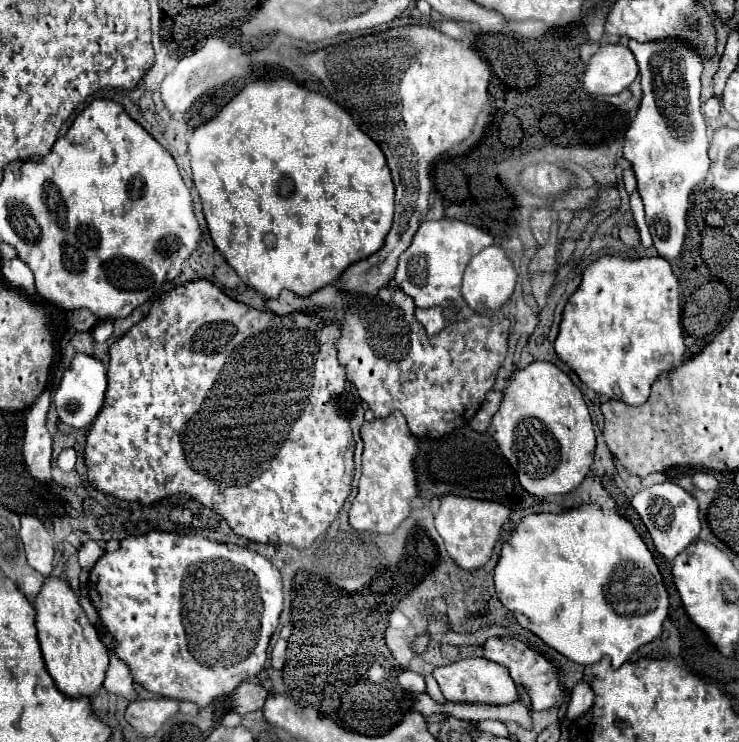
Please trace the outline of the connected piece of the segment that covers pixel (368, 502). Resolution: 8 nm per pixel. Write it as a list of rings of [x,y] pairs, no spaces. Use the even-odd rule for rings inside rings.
[[[396,410],[388,418],[376,418],[372,422],[366,422],[360,430],[364,452],[362,452],[362,476],[358,480],[358,494],[352,502],[352,508],[348,512],[348,522],[354,530],[360,532],[376,532],[376,534],[392,534],[404,518],[410,514],[410,498],[416,496],[416,476],[414,476],[414,456],[418,452],[418,440],[410,434],[404,416]]]

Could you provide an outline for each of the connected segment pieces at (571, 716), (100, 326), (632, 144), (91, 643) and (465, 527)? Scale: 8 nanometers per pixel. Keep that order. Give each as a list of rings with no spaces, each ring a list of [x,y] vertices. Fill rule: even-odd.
[[[576,684],[574,690],[570,692],[570,700],[566,706],[566,718],[568,720],[576,720],[578,716],[582,716],[594,702],[594,694],[592,688],[588,684]]]
[[[100,320],[94,328],[92,328],[92,336],[96,342],[106,342],[114,332],[114,320]]]
[[[630,40],[628,42],[628,48],[632,50],[632,54],[636,56],[636,62],[640,66],[640,80],[642,80],[642,102],[640,102],[640,108],[638,108],[638,114],[636,114],[636,120],[632,120],[628,132],[626,132],[626,138],[624,138],[624,150],[622,150],[622,156],[630,162],[632,170],[634,170],[634,176],[638,180],[638,194],[644,202],[644,210],[646,210],[646,224],[650,228],[650,234],[652,234],[652,240],[654,240],[654,248],[658,250],[660,256],[672,260],[680,254],[682,250],[682,244],[684,244],[684,236],[686,236],[686,212],[688,212],[688,196],[692,194],[692,188],[696,184],[700,184],[704,178],[706,178],[706,172],[708,172],[708,166],[710,166],[710,160],[708,160],[708,126],[706,126],[706,120],[700,112],[700,74],[702,74],[702,58],[698,52],[694,52],[692,48],[688,48],[686,42],[678,42],[678,40],[664,40],[664,42],[648,42],[648,44],[640,44],[636,40]]]
[[[48,576],[44,580],[42,590],[34,598],[34,608],[42,656],[58,690],[70,698],[76,696],[94,698],[94,694],[104,682],[104,670],[108,668],[108,650],[104,650],[104,642],[100,640],[90,620],[86,618],[78,602],[78,594],[70,588],[66,580]]]
[[[444,496],[440,510],[434,518],[434,526],[442,536],[450,558],[464,570],[480,568],[488,562],[492,548],[500,536],[502,524],[508,520],[510,510],[498,502],[464,498],[464,496]]]

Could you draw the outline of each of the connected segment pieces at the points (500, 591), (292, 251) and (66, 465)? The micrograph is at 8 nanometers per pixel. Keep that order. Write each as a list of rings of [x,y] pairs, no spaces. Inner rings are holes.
[[[592,502],[580,504],[578,508],[570,508],[570,510],[560,512],[560,514],[542,512],[542,514],[528,514],[528,516],[524,516],[520,520],[520,524],[510,532],[508,540],[502,542],[502,552],[500,552],[498,564],[494,568],[494,588],[496,588],[496,594],[498,594],[500,602],[516,616],[516,620],[518,620],[518,624],[522,628],[534,632],[538,638],[542,638],[544,644],[548,644],[550,648],[554,648],[556,652],[560,652],[568,660],[572,660],[576,664],[582,664],[582,666],[594,664],[602,656],[610,656],[612,658],[612,666],[622,666],[630,658],[630,654],[634,650],[638,650],[640,646],[644,646],[644,644],[652,642],[656,636],[660,636],[662,622],[668,616],[668,592],[664,588],[662,576],[658,572],[658,566],[656,566],[650,550],[646,548],[646,544],[638,536],[636,528],[626,518],[622,518],[618,514],[608,514],[598,504],[592,504]]]
[[[276,78],[276,80],[254,80],[246,84],[212,120],[198,126],[190,136],[190,156],[192,156],[192,172],[194,184],[202,198],[204,216],[210,228],[210,236],[216,248],[224,254],[226,262],[238,272],[242,282],[246,280],[256,292],[266,298],[278,298],[282,290],[292,290],[298,296],[312,294],[312,290],[320,290],[328,284],[336,284],[340,274],[360,258],[374,254],[384,244],[384,238],[392,226],[394,218],[394,184],[386,164],[386,158],[378,144],[368,138],[352,120],[352,116],[342,110],[330,98],[316,94],[290,78]]]
[[[72,448],[64,450],[64,452],[58,456],[58,466],[60,466],[64,472],[74,470],[74,464],[76,464],[76,452],[74,452]]]

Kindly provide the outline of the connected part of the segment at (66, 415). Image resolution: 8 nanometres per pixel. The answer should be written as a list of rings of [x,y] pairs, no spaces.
[[[76,354],[70,368],[64,372],[62,382],[54,394],[58,420],[70,428],[86,428],[98,416],[106,392],[106,372],[100,360],[86,354]]]

